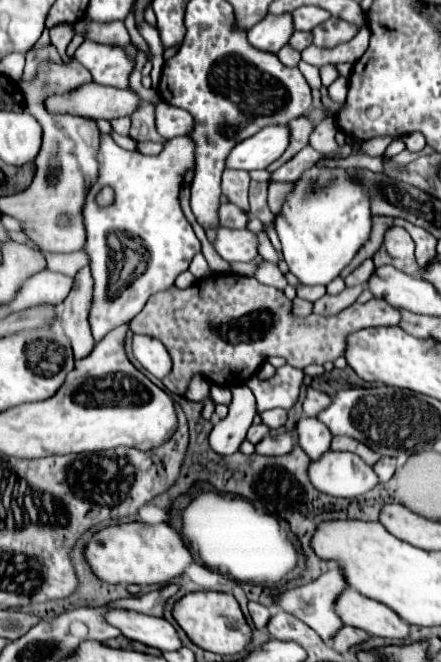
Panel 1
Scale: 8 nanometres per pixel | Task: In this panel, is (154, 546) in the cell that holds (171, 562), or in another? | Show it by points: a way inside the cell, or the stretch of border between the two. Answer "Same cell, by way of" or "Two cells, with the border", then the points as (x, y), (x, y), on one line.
Same cell, by way of (159, 559)

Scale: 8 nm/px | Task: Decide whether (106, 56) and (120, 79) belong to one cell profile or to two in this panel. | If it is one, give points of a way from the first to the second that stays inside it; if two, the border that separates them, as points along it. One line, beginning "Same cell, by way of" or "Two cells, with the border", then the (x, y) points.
Same cell, by way of (122, 67)

